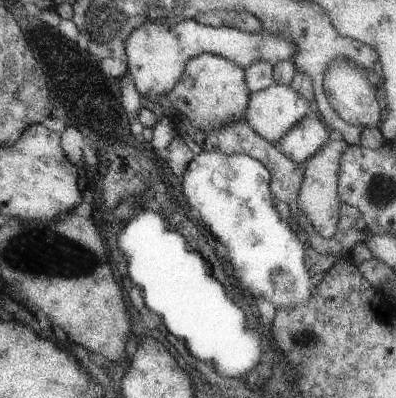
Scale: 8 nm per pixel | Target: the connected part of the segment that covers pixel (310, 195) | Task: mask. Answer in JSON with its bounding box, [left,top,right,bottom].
[296,136,346,238]

